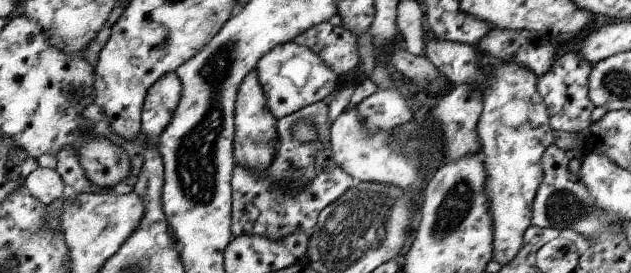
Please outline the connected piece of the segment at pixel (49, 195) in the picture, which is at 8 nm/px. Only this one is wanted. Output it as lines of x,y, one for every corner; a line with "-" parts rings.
39,166
26,176
22,189
43,204
58,200
66,191
56,170

